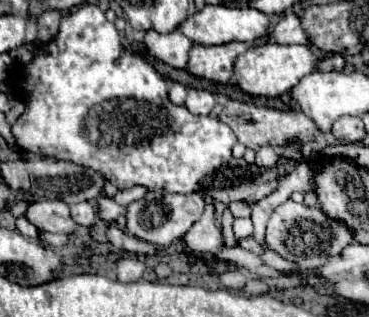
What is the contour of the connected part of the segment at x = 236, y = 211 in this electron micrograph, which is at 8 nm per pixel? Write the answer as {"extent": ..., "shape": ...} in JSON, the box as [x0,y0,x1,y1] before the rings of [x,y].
{"extent":[229,203,255,217],"shape":[[[231,203],[229,209],[233,213],[233,217],[251,217],[255,203]]]}

